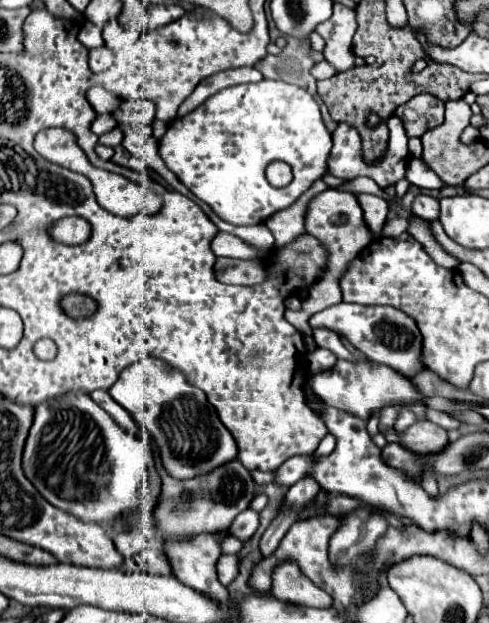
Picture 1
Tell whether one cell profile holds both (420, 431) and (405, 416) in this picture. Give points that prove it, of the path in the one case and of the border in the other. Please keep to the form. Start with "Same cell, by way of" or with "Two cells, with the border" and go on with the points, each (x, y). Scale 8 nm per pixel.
Two cells, with the border (392, 427), (399, 432), (404, 432), (406, 429), (408, 429), (410, 425), (416, 423), (416, 421), (418, 421), (420, 418)

